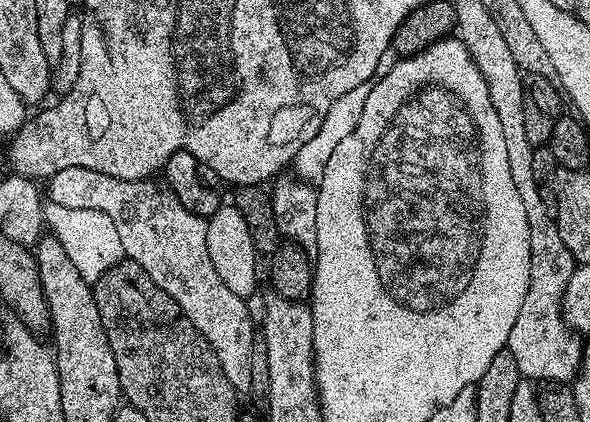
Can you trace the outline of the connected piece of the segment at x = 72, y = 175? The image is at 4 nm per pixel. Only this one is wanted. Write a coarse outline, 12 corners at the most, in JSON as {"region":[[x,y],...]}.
{"region":[[90,167],[48,201],[110,220],[138,263],[249,392],[249,302],[218,279],[205,218],[163,180]]}

